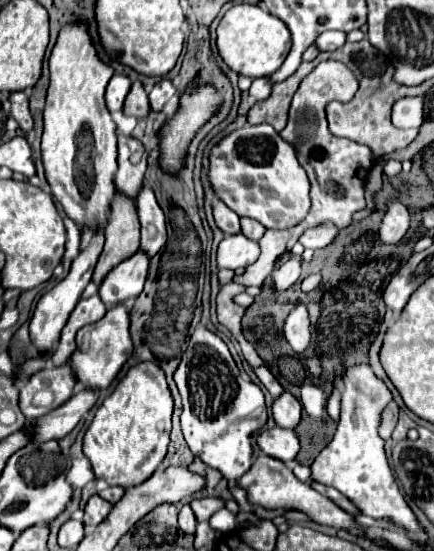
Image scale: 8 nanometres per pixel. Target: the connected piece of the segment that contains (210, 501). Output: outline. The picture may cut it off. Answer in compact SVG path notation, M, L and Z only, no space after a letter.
M197 498L197 500L191 500L191 508L195 510L197 522L203 522L203 518L209 520L223 506L225 506L225 502L221 498Z

